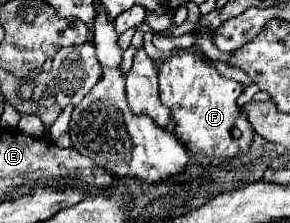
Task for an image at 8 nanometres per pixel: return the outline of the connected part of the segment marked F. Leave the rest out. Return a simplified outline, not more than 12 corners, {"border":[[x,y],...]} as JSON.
{"border":[[174,50],[160,102],[178,140],[224,162],[254,130],[236,106],[244,86],[204,56]]}

